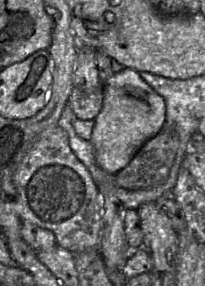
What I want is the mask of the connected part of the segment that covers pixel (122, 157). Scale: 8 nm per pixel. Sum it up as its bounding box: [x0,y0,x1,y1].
[91,68,166,175]

